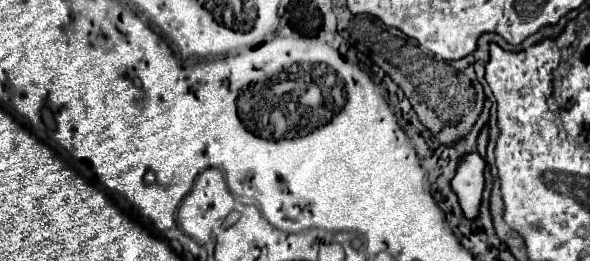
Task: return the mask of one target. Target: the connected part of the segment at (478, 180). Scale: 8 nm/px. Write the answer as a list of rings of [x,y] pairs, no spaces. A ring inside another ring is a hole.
[[[471,153],[461,161],[461,165],[451,181],[451,187],[459,197],[463,215],[469,221],[479,217],[481,197],[483,197],[483,189],[485,189],[483,171],[485,171],[485,159],[481,155]]]

